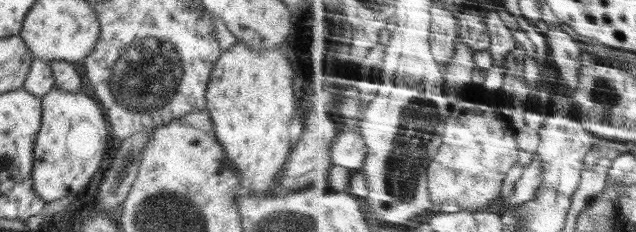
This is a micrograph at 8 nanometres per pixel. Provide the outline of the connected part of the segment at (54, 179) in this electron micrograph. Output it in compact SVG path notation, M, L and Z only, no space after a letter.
M52 89L41 97L41 127L34 143L31 172L35 193L48 203L82 193L98 170L110 140L107 117L100 103L83 91Z

